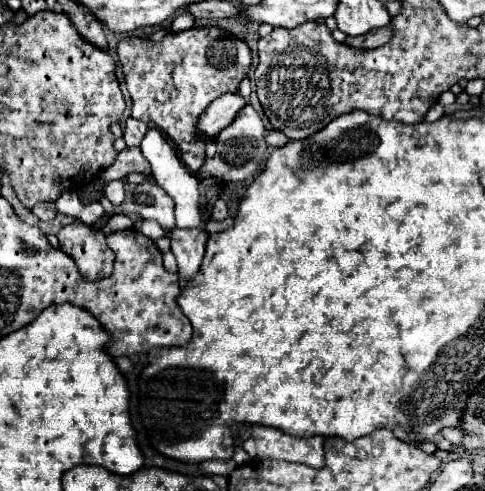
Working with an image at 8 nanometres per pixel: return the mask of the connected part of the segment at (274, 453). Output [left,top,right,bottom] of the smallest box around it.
[245,426,325,468]

